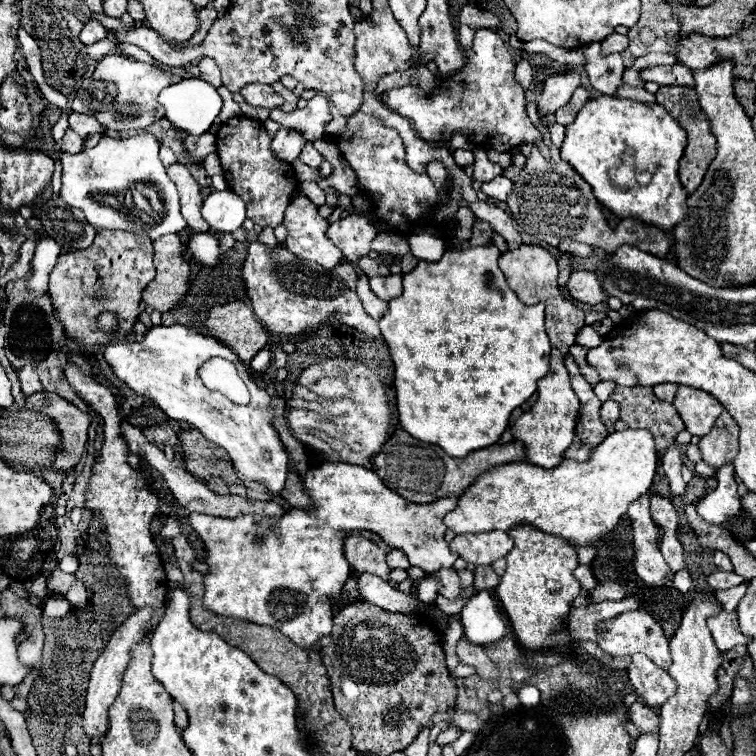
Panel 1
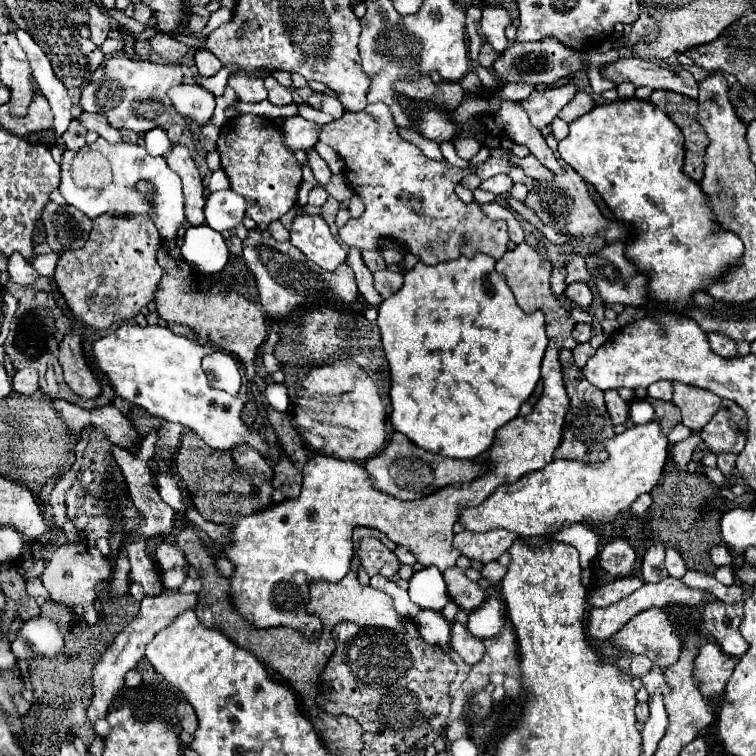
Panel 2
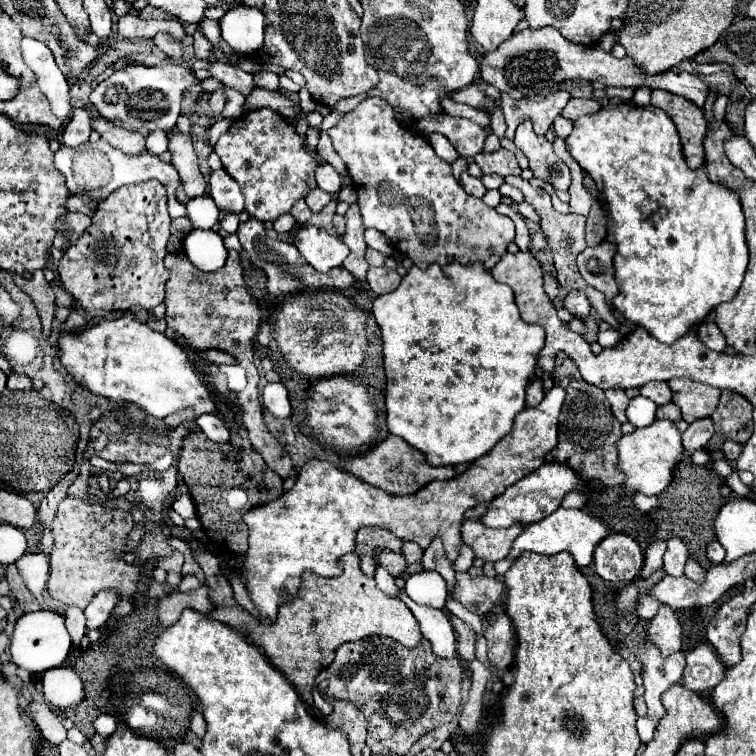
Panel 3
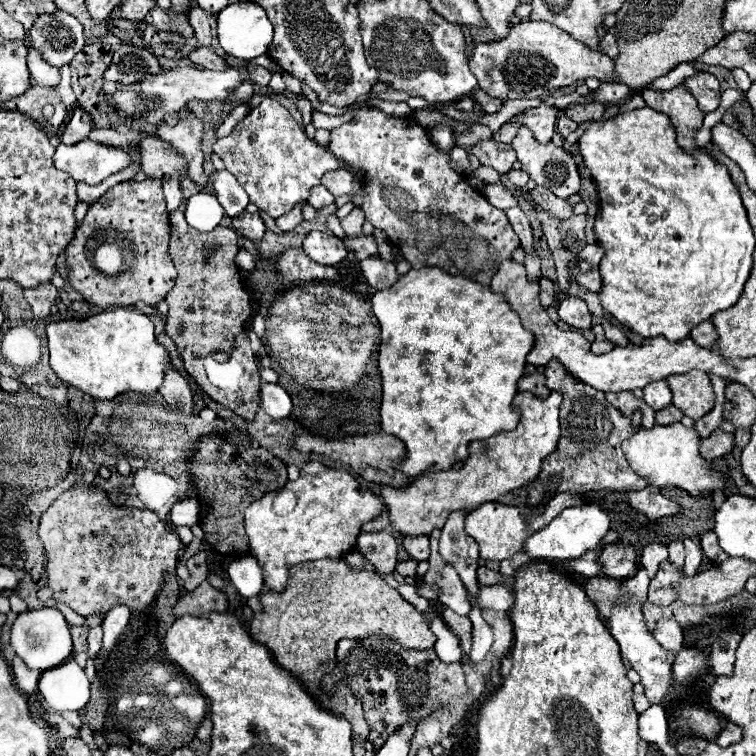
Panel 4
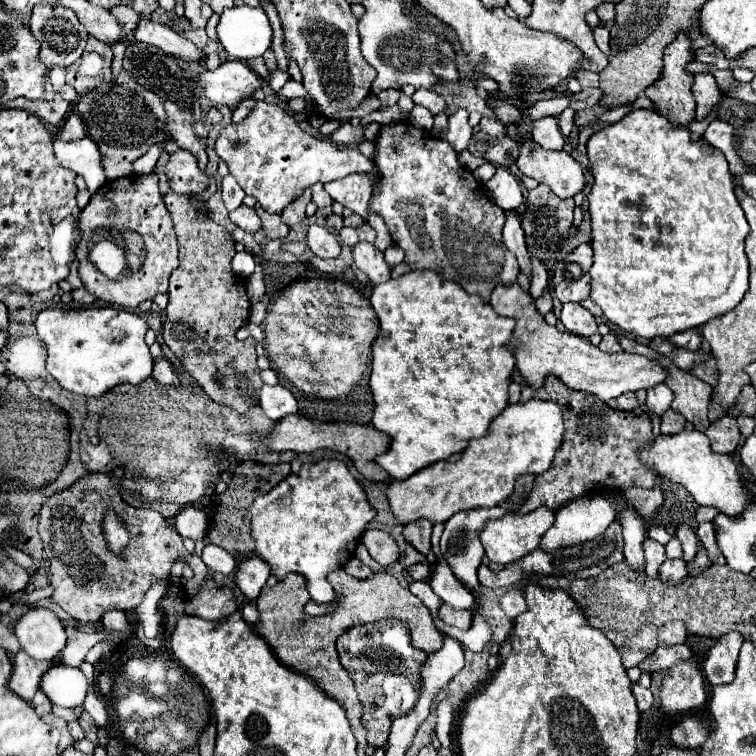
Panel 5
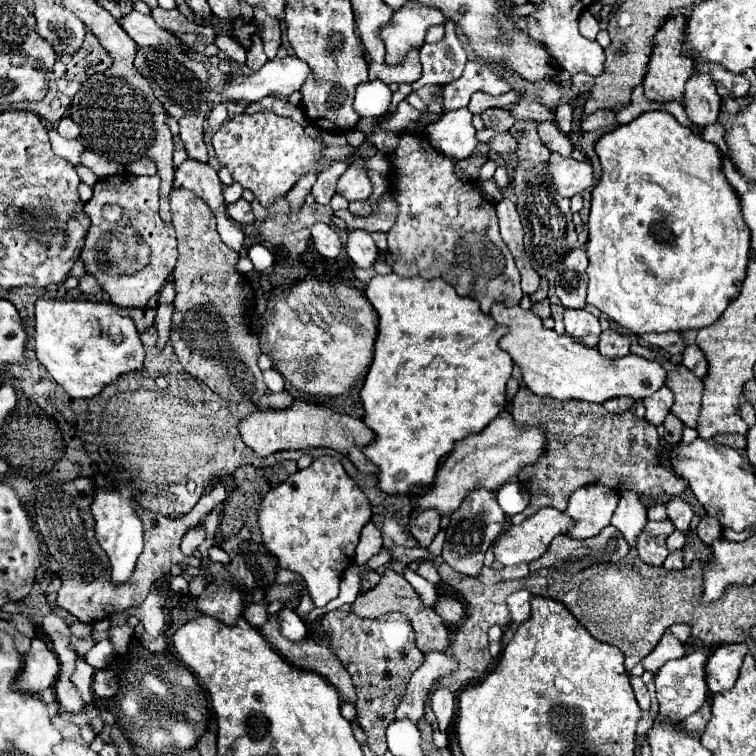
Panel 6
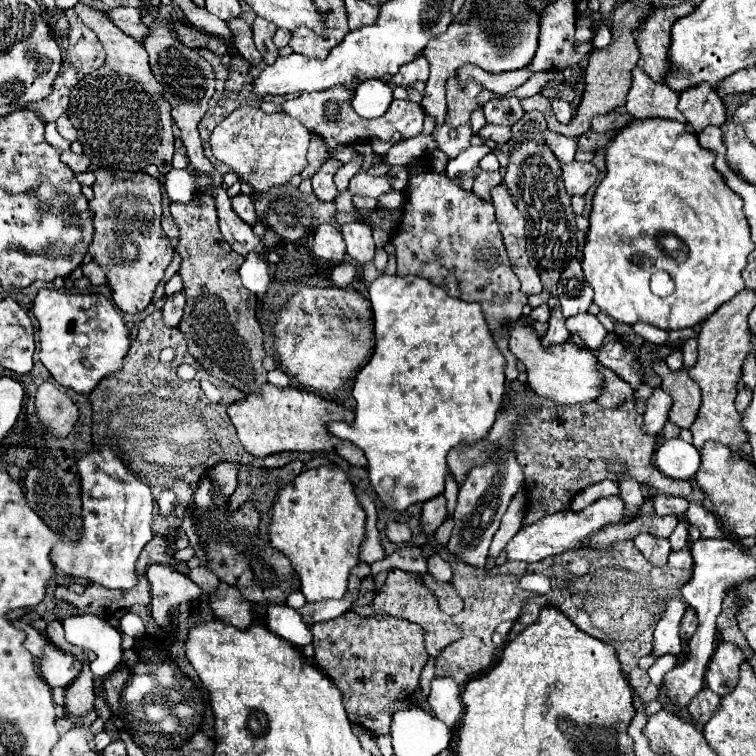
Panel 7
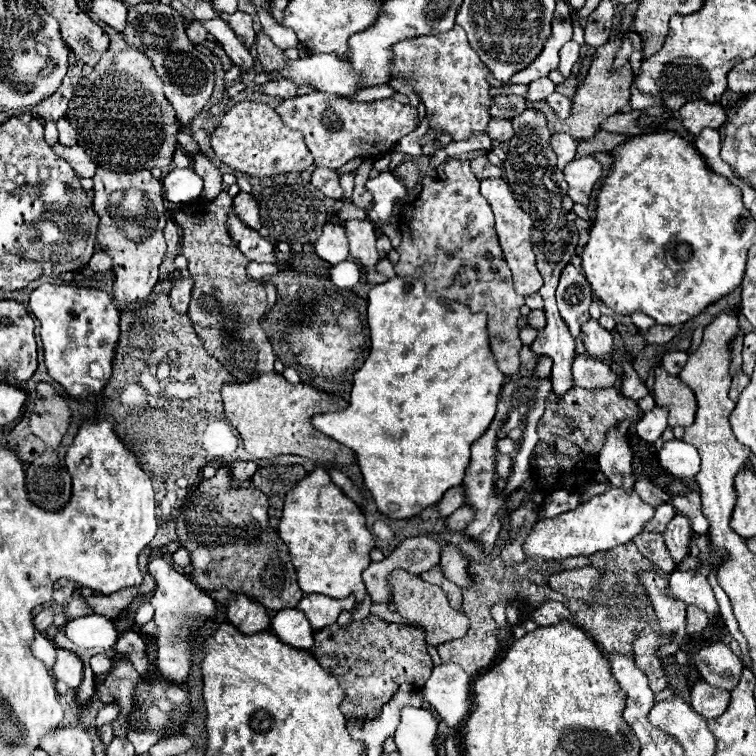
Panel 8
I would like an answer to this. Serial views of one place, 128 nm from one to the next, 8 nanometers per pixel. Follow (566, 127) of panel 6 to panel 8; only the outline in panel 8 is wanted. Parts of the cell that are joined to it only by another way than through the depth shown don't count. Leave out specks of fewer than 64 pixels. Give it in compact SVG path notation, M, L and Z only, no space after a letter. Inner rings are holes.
M554 92L552 96L548 96L548 98L546 98L546 102L552 106L552 110L558 114L558 118L560 118L560 120L566 120L566 118L570 116L572 102L570 102L566 96L562 96L562 94Z

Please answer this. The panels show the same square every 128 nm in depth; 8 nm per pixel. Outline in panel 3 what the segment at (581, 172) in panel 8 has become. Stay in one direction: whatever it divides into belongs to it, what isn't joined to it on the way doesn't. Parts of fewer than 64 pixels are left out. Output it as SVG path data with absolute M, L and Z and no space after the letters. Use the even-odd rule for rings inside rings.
M524 120L522 126L516 128L514 144L530 160L530 170L534 170L536 178L546 180L554 190L568 190L570 186L568 166L554 154L552 142L548 142L544 136L536 136L530 120Z

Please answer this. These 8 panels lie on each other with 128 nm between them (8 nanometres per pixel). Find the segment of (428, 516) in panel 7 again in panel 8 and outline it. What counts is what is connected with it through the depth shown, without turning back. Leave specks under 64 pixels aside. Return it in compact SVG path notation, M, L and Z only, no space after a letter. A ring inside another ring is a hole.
M456 486L456 488L450 488L450 490L442 496L442 500L436 504L436 508L438 508L438 514L440 514L442 518L446 518L446 516L450 516L454 510L458 510L462 504L464 504L464 490L462 490L460 486Z

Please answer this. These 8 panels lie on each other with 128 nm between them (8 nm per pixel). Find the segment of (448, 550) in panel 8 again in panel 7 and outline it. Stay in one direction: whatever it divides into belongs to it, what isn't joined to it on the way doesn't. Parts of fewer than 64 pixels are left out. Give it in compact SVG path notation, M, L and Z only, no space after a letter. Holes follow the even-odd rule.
M440 556L428 558L428 574L432 574L432 578L440 580L440 582L448 582L452 578L452 570L450 570L448 562L442 560Z

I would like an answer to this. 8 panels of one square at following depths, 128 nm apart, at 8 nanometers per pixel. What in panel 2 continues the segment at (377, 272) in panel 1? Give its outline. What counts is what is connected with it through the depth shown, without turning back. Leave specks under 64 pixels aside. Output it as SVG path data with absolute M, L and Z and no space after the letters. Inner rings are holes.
M362 252L362 260L364 260L364 264L368 266L370 272L378 272L378 270L386 268L386 262L380 256L380 252Z

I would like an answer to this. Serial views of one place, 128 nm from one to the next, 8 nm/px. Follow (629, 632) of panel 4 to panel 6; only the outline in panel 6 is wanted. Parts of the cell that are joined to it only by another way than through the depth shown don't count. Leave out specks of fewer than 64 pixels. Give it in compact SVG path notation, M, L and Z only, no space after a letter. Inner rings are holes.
M626 490L618 502L618 508L614 510L612 526L616 526L624 534L628 546L634 548L638 536L642 534L642 530L646 526L646 522L648 522L646 506L642 506L636 492Z

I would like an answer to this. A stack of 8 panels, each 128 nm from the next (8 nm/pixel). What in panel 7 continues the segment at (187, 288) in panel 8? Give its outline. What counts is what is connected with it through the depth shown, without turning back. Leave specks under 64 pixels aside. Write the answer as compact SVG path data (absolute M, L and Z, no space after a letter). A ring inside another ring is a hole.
M178 292L178 294L174 294L174 296L168 296L168 298L166 298L166 304L164 304L164 308L162 308L162 322L164 322L166 326L170 326L170 328L176 328L178 322L180 322L180 318L182 318L184 304L186 304L184 292Z

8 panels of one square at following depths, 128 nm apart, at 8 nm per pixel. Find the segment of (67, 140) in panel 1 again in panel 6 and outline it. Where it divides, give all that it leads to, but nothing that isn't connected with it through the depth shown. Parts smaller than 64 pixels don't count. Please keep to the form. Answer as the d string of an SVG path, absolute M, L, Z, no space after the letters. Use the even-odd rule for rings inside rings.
M62 118L60 124L56 126L56 130L60 132L60 136L64 138L78 138L80 136L80 128L76 122L72 122L70 118Z

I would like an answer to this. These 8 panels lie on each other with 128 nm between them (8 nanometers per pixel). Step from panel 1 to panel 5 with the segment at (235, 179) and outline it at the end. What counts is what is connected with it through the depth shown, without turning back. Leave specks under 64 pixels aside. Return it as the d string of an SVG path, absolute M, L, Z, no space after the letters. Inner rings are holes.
M256 100L252 112L240 124L228 124L222 130L222 134L216 138L214 150L228 164L230 174L238 180L238 184L244 188L244 192L248 196L254 196L268 214L280 214L292 200L296 200L296 196L300 196L300 192L304 192L306 188L310 188L316 182L326 184L326 182L344 178L348 174L370 172L374 168L374 162L370 158L362 156L358 148L338 148L330 140L308 136L298 126L298 122L284 112L282 106L266 104L262 100Z

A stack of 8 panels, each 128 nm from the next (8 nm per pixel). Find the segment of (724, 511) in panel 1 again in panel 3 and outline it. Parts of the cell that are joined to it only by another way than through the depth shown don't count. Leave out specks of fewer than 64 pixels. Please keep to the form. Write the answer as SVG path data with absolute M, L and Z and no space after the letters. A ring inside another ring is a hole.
M726 440L726 442L722 444L722 452L724 452L724 460L728 460L728 462L734 462L734 460L736 460L736 458L742 454L742 444Z

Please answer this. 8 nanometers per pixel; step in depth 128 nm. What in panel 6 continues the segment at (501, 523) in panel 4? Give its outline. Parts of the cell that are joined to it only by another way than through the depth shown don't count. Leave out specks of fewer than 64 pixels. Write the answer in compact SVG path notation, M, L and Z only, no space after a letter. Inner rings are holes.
M544 508L536 514L532 514L528 520L524 520L524 524L520 524L520 526L512 524L508 530L500 532L494 540L494 546L492 546L494 558L496 558L496 562L502 562L504 566L514 566L514 564L520 564L520 562L538 560L546 552L552 538L564 534L570 526L572 526L572 520L564 512L554 510L554 508Z

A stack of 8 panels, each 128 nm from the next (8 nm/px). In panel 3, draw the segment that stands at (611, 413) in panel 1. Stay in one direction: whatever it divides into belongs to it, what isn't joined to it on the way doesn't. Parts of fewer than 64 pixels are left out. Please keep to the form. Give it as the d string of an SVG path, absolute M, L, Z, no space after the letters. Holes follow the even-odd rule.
M606 390L606 398L612 406L612 412L614 416L620 420L620 422L626 422L626 406L630 402L630 398L624 394L624 390Z

